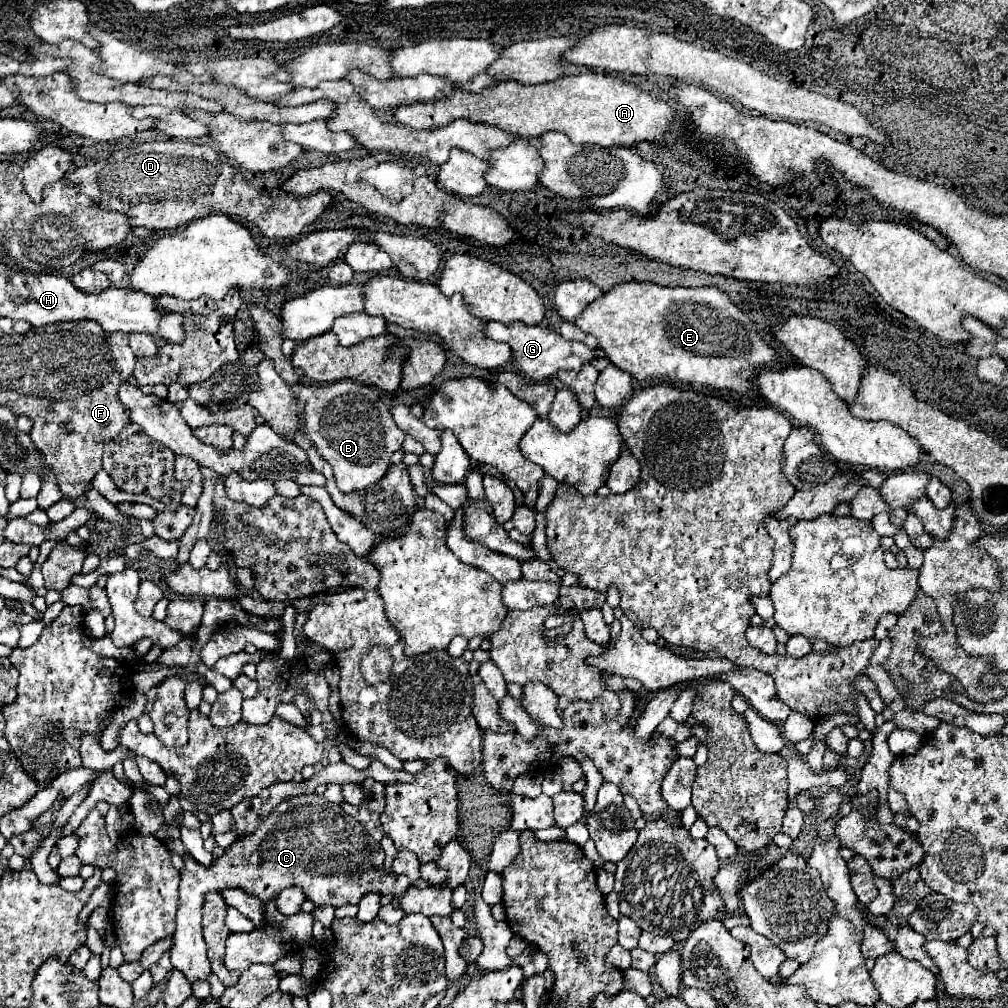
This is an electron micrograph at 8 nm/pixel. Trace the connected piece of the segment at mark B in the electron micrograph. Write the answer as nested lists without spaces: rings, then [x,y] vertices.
[[[268,358],[258,364],[258,382],[260,386],[250,392],[248,404],[288,440],[294,438],[296,426],[304,420],[304,432],[312,438],[318,454],[332,464],[334,478],[342,492],[378,484],[390,466],[390,456],[402,448],[406,434],[396,426],[390,408],[380,400],[378,390],[372,386],[354,380],[342,380],[328,386],[288,386]]]

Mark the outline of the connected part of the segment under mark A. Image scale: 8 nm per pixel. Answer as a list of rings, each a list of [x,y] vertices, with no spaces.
[[[588,72],[588,74],[578,74],[578,76],[562,76],[556,82],[546,82],[546,84],[536,84],[536,86],[526,86],[520,82],[512,80],[500,80],[490,88],[484,88],[478,94],[468,94],[462,90],[454,90],[450,98],[434,100],[434,102],[416,102],[408,106],[398,106],[392,112],[394,122],[404,124],[414,130],[428,130],[428,128],[442,128],[458,118],[466,118],[470,122],[478,124],[488,124],[496,126],[504,132],[510,132],[520,138],[528,136],[540,136],[542,132],[550,130],[560,130],[564,132],[574,144],[636,144],[636,142],[652,142],[652,140],[662,140],[668,136],[668,126],[672,124],[676,110],[660,96],[652,96],[650,92],[644,92],[628,82],[608,78],[598,72]]]

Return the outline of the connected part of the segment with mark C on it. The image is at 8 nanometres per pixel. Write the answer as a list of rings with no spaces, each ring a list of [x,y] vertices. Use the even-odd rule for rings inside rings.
[[[320,794],[296,796],[282,802],[268,820],[260,824],[254,836],[244,836],[228,846],[224,856],[214,862],[214,868],[202,868],[202,864],[190,856],[184,858],[184,864],[170,960],[174,968],[184,972],[190,984],[208,980],[212,974],[206,958],[206,942],[202,938],[202,894],[210,888],[240,888],[262,898],[262,904],[266,904],[280,890],[298,886],[314,906],[338,908],[342,904],[358,904],[368,892],[402,896],[410,886],[406,876],[384,874],[384,850],[380,844],[372,836],[366,836],[362,824],[348,816],[340,804],[332,804]]]

